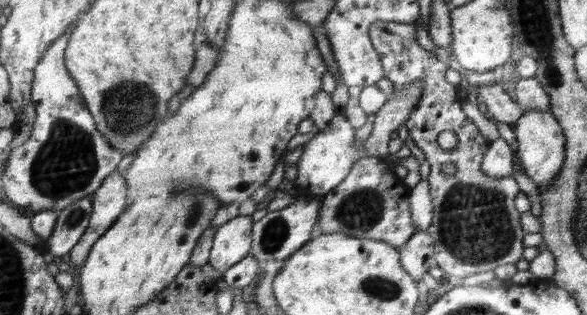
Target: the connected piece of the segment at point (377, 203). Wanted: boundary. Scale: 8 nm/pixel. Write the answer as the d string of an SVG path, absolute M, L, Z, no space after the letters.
M365 156L353 164L352 171L344 180L324 195L324 205L320 211L319 234L343 234L359 238L374 238L378 241L388 242L389 245L401 246L408 244L408 240L416 233L411 217L409 194L412 188L404 184L404 179L394 173L394 167L380 156Z

